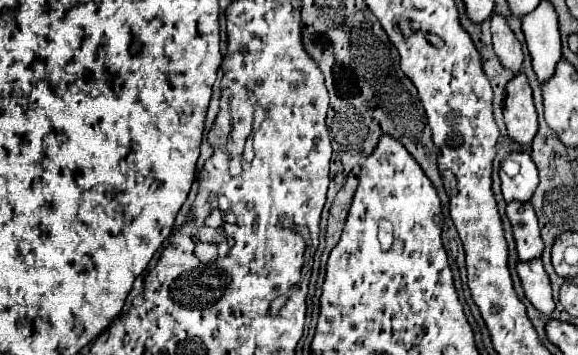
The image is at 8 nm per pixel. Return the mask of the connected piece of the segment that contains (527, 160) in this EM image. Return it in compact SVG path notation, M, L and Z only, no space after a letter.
M511 153L509 159L517 161L521 165L521 171L515 177L507 177L501 171L501 189L503 189L503 197L505 201L519 201L519 203L527 203L531 199L531 193L535 193L535 185L537 185L537 169L535 163L531 161L531 157L527 153Z

